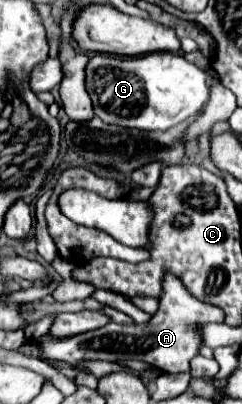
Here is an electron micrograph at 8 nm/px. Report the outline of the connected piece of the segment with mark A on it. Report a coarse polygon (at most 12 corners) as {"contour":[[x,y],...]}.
{"contour":[[165,275],[159,311],[143,325],[107,323],[67,339],[43,335],[49,359],[139,359],[189,371],[197,325],[221,323]]}

